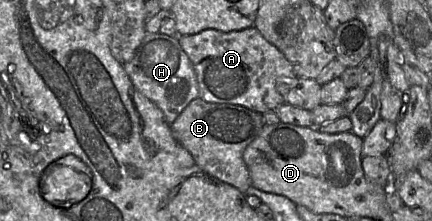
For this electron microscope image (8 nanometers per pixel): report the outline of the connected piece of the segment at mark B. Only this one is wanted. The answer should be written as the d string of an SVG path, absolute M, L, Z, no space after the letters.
M199 97L193 100L170 125L172 136L193 157L196 164L207 174L228 183L242 193L252 185L249 170L243 159L245 148L257 137L263 128L262 114L240 105L208 103Z

